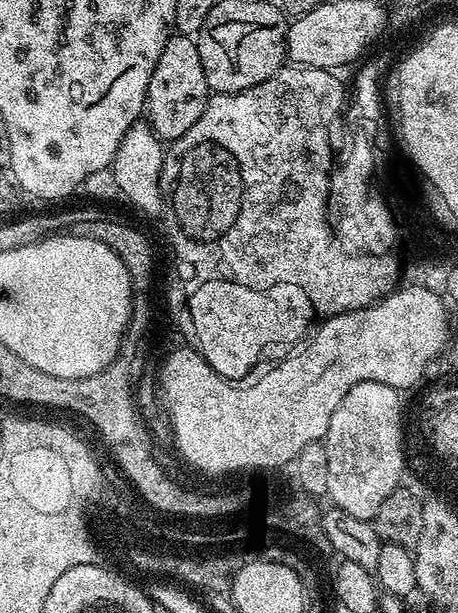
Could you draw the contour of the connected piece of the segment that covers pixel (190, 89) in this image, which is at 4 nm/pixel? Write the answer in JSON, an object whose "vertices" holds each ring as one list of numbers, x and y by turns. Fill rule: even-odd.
{"vertices":[[174,33,167,40,167,48,163,48,163,56,159,56,159,64,155,64,155,72,151,72,151,80,147,84,145,110,149,125,162,140,183,136,191,124,200,120,210,97,211,91,203,72,203,60,199,60,196,41,190,35]]}

